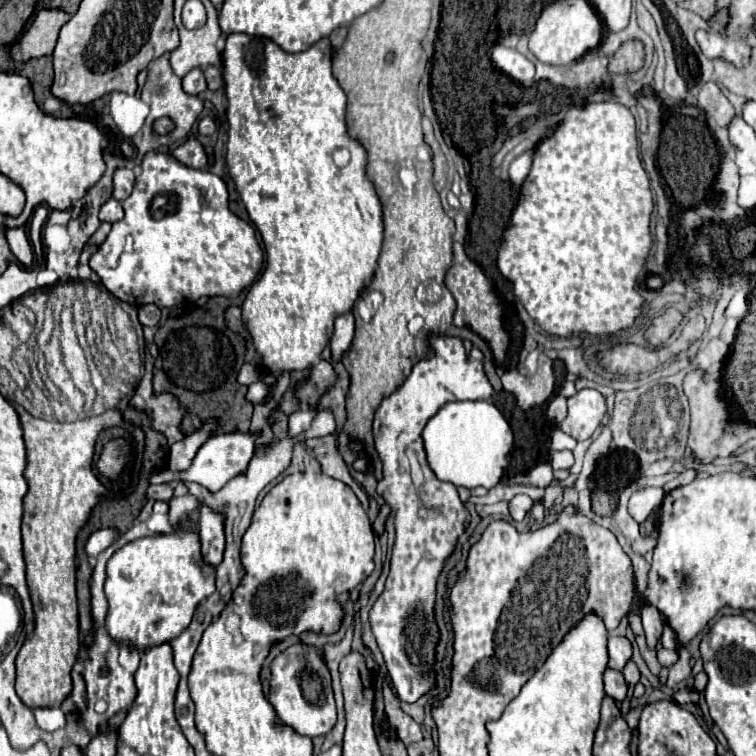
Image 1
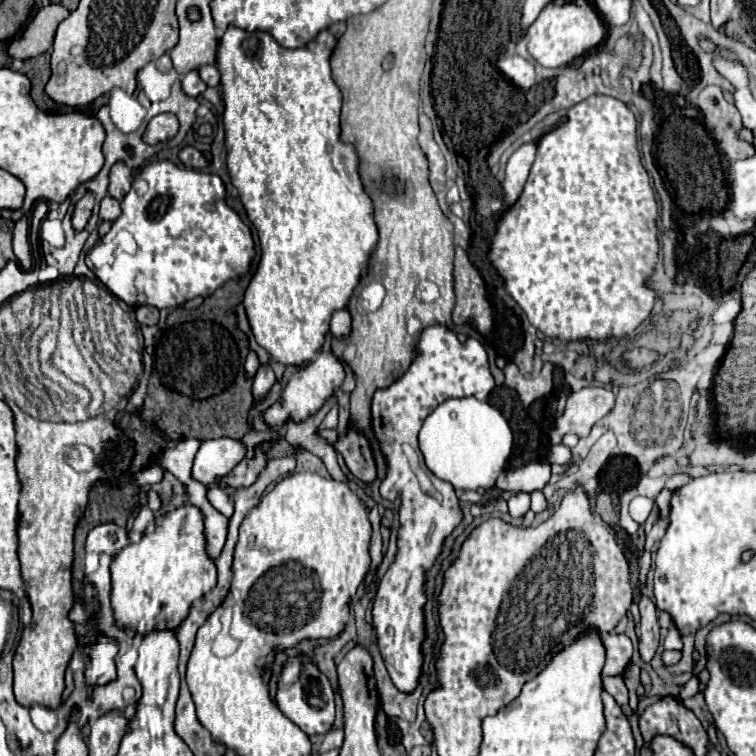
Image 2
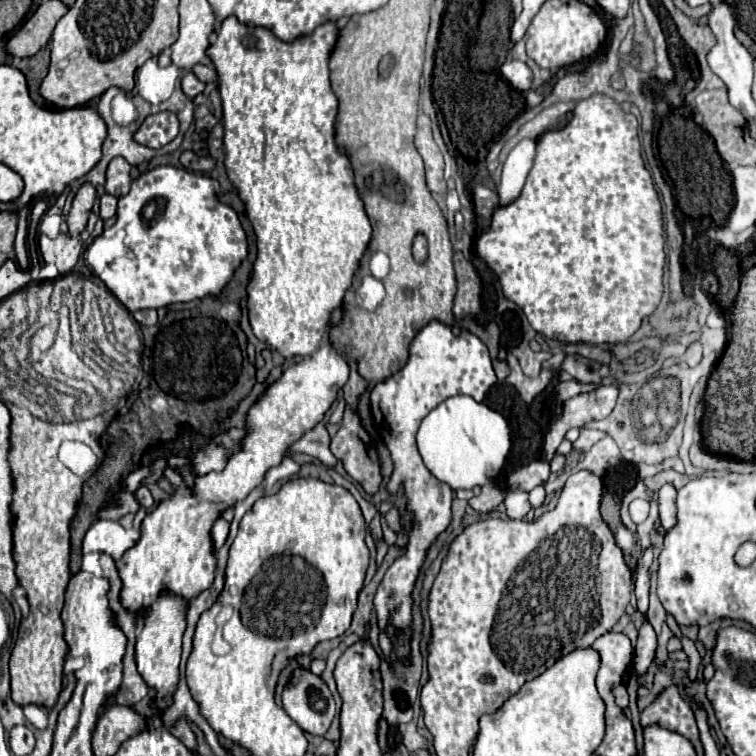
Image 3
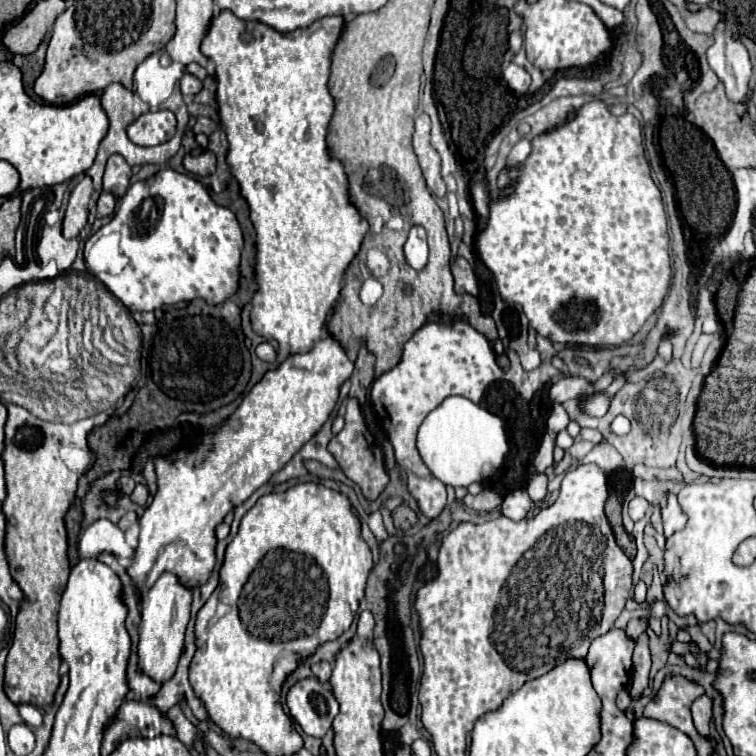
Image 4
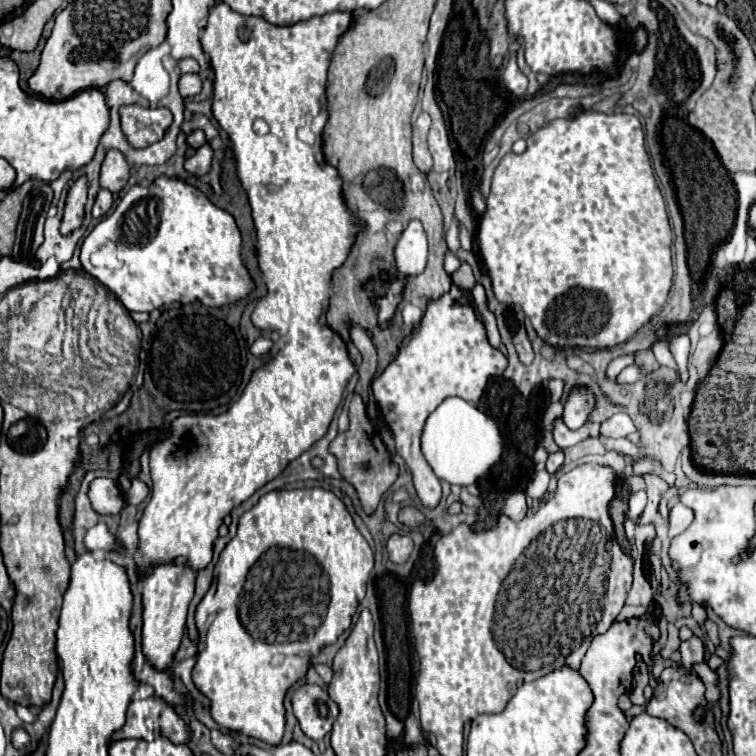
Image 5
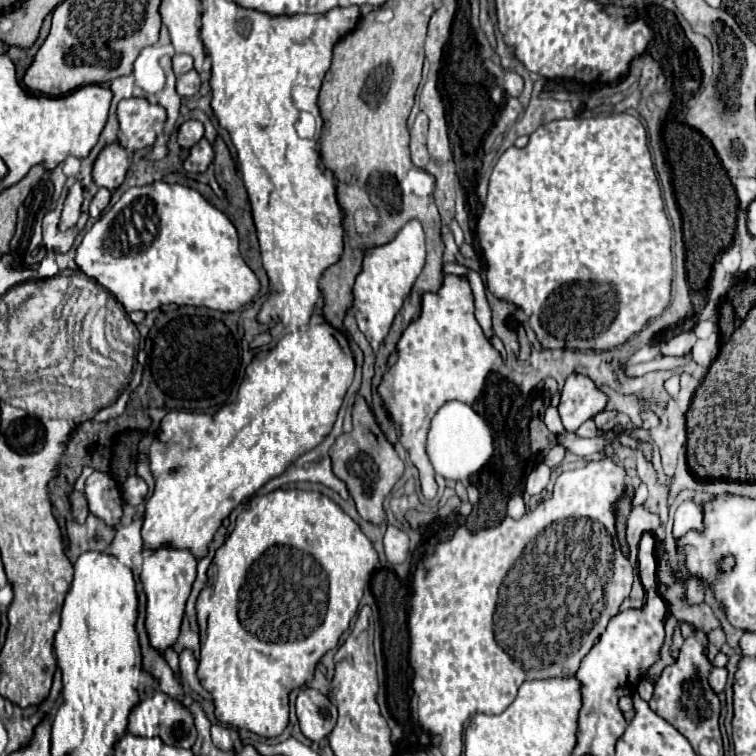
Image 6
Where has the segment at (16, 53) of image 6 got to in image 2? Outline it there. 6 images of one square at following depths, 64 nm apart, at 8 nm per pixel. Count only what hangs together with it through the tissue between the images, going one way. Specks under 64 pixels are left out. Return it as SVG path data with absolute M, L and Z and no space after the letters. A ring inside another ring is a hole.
M46 52L46 54L40 54L40 56L36 56L36 58L26 60L26 62L22 64L20 72L30 78L30 95L36 106L45 112L52 110L55 105L45 94L44 90L48 78L50 78L50 54Z

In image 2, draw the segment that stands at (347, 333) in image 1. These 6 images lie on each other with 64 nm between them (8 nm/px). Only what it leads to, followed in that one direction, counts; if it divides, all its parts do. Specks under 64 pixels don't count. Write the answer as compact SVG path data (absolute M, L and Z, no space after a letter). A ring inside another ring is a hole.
M338 310L334 316L332 316L332 324L330 324L330 332L334 338L340 338L344 340L348 334L350 334L350 312L348 310Z

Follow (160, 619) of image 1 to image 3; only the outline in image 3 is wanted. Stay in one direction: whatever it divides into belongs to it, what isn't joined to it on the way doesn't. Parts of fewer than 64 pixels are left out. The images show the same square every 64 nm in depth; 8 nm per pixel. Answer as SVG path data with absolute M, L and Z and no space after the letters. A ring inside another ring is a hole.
M324 344L320 346L314 354L306 356L302 362L290 366L276 384L268 386L266 392L260 396L260 400L250 408L248 414L248 436L242 442L242 448L238 452L232 454L232 458L228 460L226 468L222 472L210 472L206 476L194 476L196 478L196 486L194 490L186 488L182 482L182 476L178 472L174 472L172 468L166 468L164 476L174 484L176 492L172 494L172 498L160 502L152 512L148 512L148 516L142 522L142 536L140 540L128 548L124 552L124 556L116 562L118 568L118 576L122 580L122 590L120 590L120 604L134 614L146 614L154 600L160 596L160 592L170 592L178 598L184 600L192 600L194 596L198 596L198 592L204 592L206 588L210 588L210 584L214 582L214 570L216 570L216 558L214 558L214 548L212 548L212 540L210 540L210 528L214 524L216 518L220 518L220 512L234 506L236 502L240 502L242 498L246 498L246 494L250 490L254 490L264 474L272 468L278 466L286 454L286 450L292 446L294 440L298 440L306 430L314 428L324 412L330 408L330 404L334 402L338 390L346 384L348 380L348 362L330 346Z

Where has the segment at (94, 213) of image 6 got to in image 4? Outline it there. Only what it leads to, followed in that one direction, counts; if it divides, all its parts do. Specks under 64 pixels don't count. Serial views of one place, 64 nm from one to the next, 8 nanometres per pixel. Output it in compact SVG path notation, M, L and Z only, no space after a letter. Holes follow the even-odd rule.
M102 192L100 198L98 198L98 218L104 218L104 216L110 216L116 208L116 198L110 194L110 192Z

